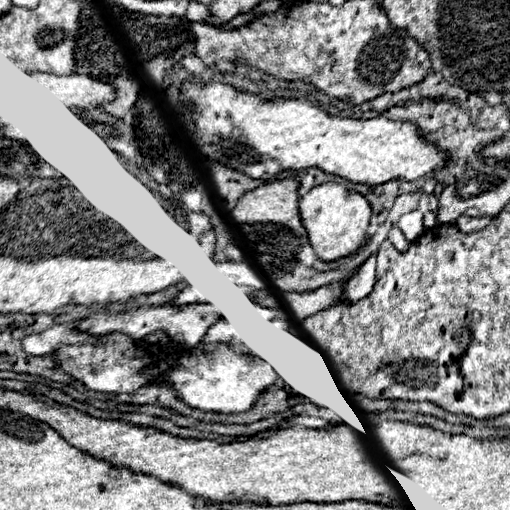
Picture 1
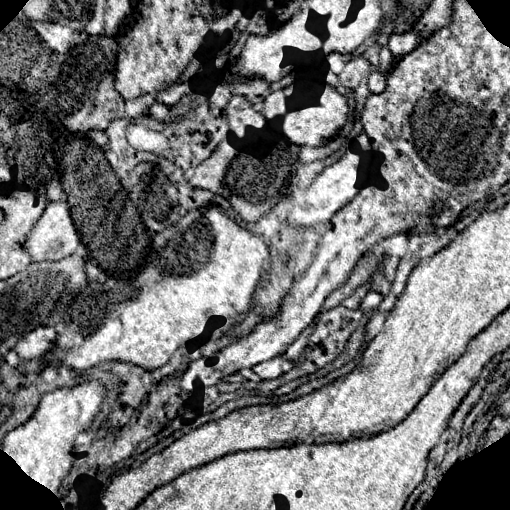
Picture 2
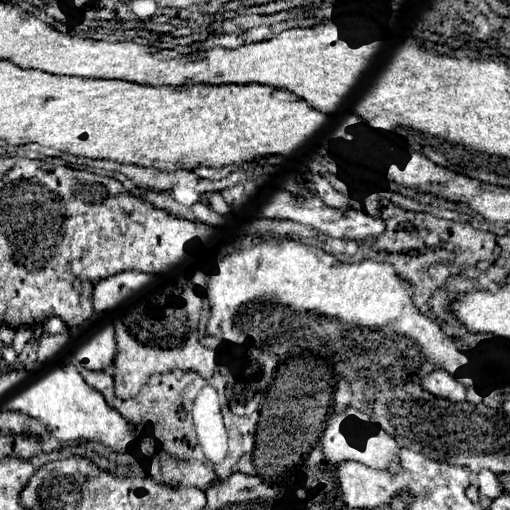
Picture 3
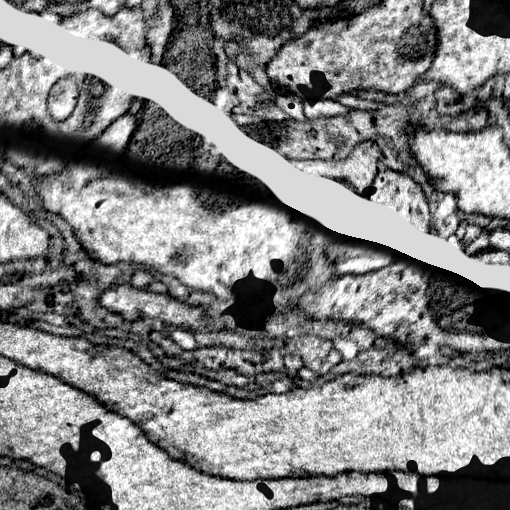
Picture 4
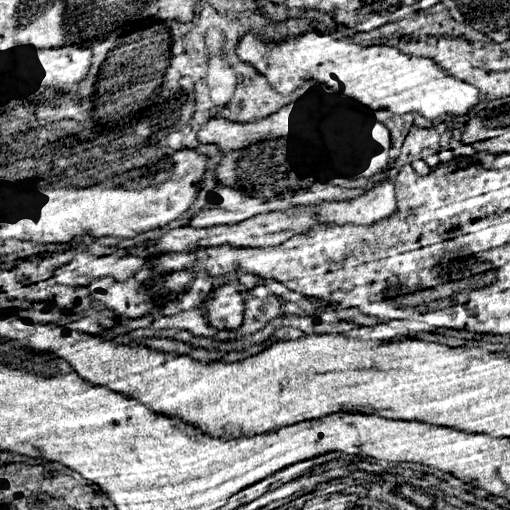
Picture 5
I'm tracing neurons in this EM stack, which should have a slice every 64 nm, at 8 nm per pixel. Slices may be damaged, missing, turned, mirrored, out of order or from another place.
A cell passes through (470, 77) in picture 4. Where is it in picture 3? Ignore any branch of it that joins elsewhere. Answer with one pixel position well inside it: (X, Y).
(6, 476)

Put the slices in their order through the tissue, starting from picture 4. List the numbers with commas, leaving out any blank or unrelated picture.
4, 2, 3, 5, 1

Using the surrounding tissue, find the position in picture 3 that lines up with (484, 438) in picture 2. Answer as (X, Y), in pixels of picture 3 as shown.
(230, 12)

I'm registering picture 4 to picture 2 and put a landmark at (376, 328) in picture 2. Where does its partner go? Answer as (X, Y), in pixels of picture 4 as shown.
(288, 393)

